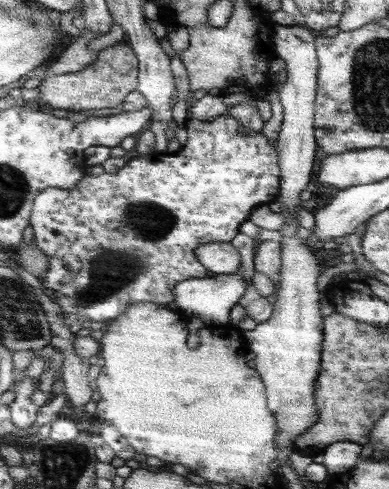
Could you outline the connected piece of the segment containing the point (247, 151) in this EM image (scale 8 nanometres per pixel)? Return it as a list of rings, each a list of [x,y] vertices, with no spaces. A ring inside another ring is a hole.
[[[226,112],[214,121],[200,121],[189,117],[185,124],[187,130],[186,142],[175,154],[157,153],[154,151],[148,157],[137,156],[130,158],[124,167],[116,173],[103,173],[100,175],[84,174],[75,187],[68,190],[61,188],[45,188],[33,200],[33,207],[29,218],[29,224],[34,231],[34,246],[50,261],[49,269],[40,278],[40,282],[50,290],[54,291],[58,307],[68,324],[72,322],[92,320],[95,326],[100,326],[104,320],[112,320],[126,308],[133,304],[142,302],[153,302],[154,304],[168,305],[173,301],[173,292],[176,284],[191,278],[208,277],[209,270],[202,266],[196,259],[194,252],[201,245],[211,243],[231,243],[231,240],[239,233],[240,225],[249,219],[249,214],[254,207],[268,205],[277,200],[279,195],[280,173],[275,143],[264,136],[261,132],[243,132],[239,122]]]

